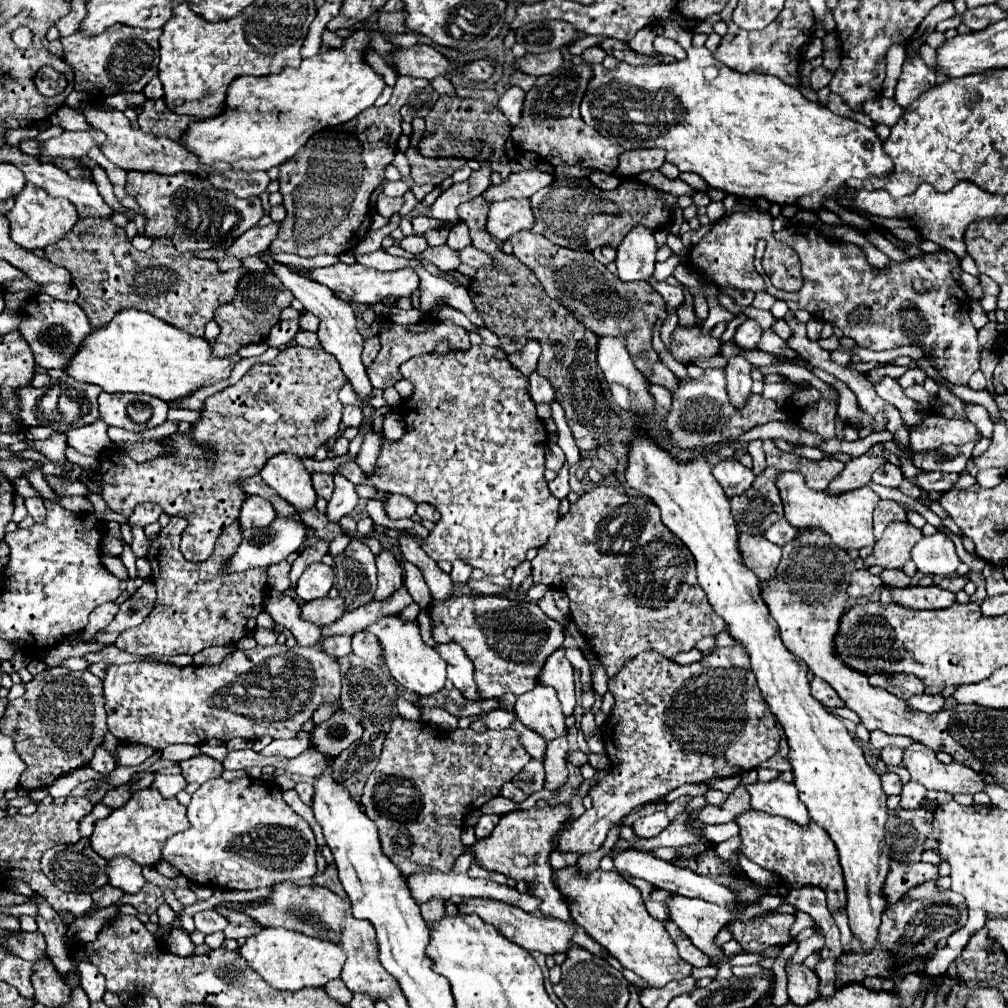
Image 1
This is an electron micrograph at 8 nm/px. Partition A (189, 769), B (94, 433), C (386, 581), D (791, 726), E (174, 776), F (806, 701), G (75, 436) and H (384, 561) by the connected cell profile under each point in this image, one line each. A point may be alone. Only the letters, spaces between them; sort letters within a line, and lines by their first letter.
A
B G
C H
D F
E

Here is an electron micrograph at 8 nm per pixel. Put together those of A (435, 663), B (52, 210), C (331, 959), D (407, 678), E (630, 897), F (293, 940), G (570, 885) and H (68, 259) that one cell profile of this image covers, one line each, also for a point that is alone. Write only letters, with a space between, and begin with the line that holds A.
A D
B
C F
E G
H

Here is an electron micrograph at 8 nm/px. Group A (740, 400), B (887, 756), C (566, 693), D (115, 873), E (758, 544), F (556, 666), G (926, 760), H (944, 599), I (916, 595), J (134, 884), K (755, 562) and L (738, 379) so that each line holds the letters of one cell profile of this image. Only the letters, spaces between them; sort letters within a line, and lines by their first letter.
A L
B
C F
D J
E K
G
H I

